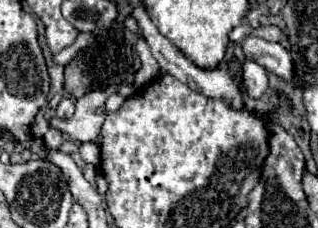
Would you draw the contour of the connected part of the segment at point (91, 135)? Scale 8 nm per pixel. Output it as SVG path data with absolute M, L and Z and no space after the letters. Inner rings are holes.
M124 82L111 85L104 90L89 91L77 101L77 109L71 119L53 117L49 119L49 123L79 143L87 143L87 141L95 143L95 139L101 135L101 125L107 119L107 109L105 109L107 97L117 92L128 98L135 91L133 85Z

